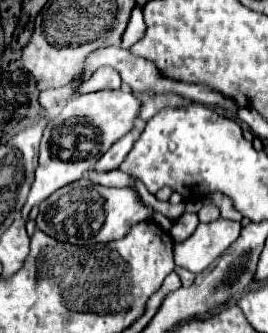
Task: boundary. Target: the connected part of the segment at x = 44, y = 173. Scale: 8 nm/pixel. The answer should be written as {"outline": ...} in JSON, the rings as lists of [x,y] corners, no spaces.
{"outline":[[[45,133],[43,143],[41,143],[39,167],[35,173],[35,183],[33,183],[27,201],[21,209],[21,216],[26,221],[35,205],[45,201],[57,189],[85,177],[85,173],[97,159],[97,157],[87,157],[87,159],[73,161],[73,159],[63,159],[63,157],[55,157],[55,155],[57,153],[51,151],[51,137],[49,137],[49,133]]]}

